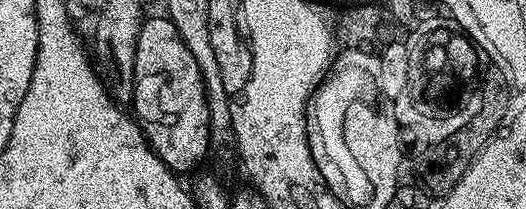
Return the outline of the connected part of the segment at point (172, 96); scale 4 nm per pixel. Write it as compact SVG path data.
M168 16L146 17L135 48L132 113L145 131L149 147L178 176L186 176L210 153L209 113L203 76L195 56Z

